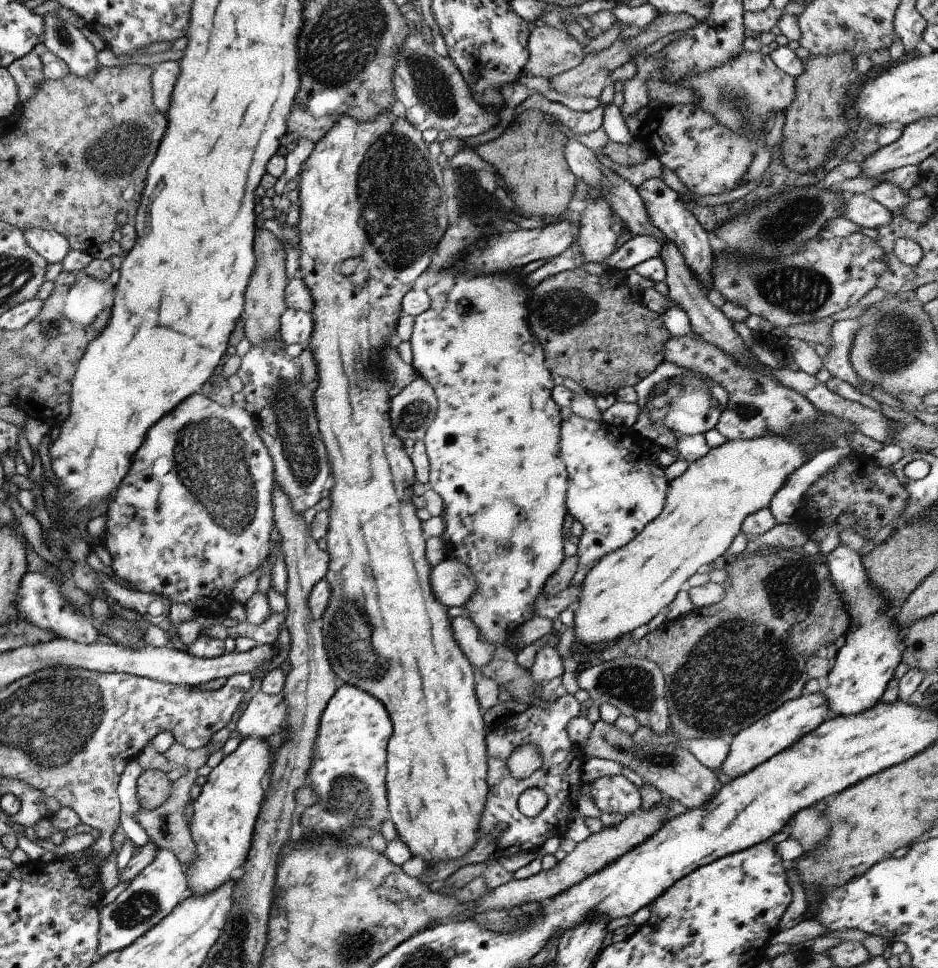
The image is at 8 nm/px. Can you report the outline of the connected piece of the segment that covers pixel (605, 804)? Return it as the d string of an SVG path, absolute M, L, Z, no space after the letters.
M623 775L603 776L589 783L593 804L602 813L627 816L641 806L641 794Z

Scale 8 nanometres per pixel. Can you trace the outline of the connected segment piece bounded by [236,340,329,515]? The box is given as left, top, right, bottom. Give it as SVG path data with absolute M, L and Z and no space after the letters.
M265 340L263 344L250 346L247 354L240 358L236 375L242 382L244 409L252 418L257 434L271 457L273 480L289 498L291 510L302 515L307 508L316 506L321 498L323 482L329 476L329 462L325 456L325 446L319 438L311 400L314 384L301 384L298 361L285 354L282 343Z

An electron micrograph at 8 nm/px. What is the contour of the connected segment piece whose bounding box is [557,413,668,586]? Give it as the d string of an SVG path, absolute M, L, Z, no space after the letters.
M573 413L561 419L557 456L567 472L565 508L582 526L576 545L577 570L569 586L581 584L597 560L633 540L661 512L668 482L662 469L649 460L648 446L632 428L585 420Z

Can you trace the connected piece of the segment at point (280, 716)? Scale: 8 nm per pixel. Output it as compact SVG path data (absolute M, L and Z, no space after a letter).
M261 690L253 694L247 699L247 703L243 712L236 720L236 731L243 738L263 738L267 739L268 736L280 734L284 728L286 718L286 702L279 695L269 696L263 694Z

